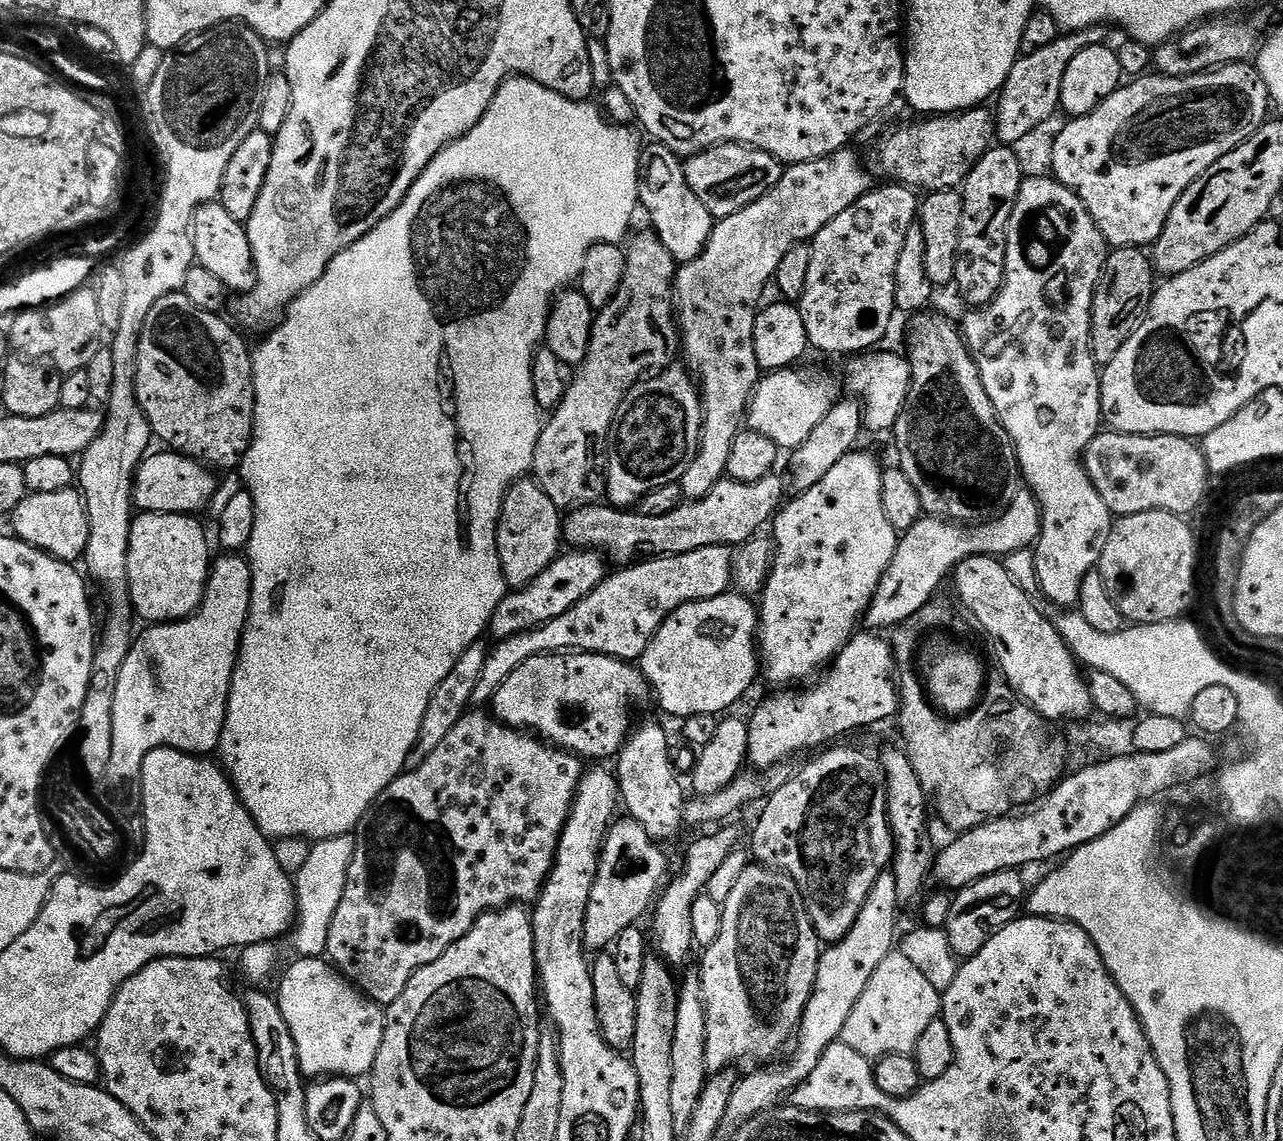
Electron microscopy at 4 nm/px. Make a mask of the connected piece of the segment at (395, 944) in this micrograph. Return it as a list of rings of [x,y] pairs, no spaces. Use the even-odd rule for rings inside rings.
[[[487,711],[465,712],[458,726],[454,726],[454,730],[450,730],[450,734],[446,734],[446,738],[438,742],[438,747],[424,759],[422,766],[401,772],[393,784],[386,786],[386,790],[382,790],[380,797],[372,803],[370,810],[364,816],[363,826],[356,829],[354,833],[356,849],[346,878],[346,890],[330,922],[326,956],[332,967],[343,974],[351,984],[356,985],[369,1000],[373,1000],[375,1004],[387,1006],[396,1001],[398,994],[402,994],[402,990],[406,990],[406,982],[419,968],[430,966],[430,962],[442,958],[442,954],[449,946],[458,942],[458,938],[462,938],[472,929],[478,917],[486,912],[509,906],[531,905],[540,897],[544,883],[548,881],[548,876],[552,873],[552,864],[556,861],[556,851],[560,845],[560,835],[572,812],[572,804],[576,801],[576,791],[585,771],[585,765],[579,756],[557,750],[553,745],[527,731],[509,728],[507,724],[500,723]],[[400,844],[404,847],[404,864],[408,868],[400,868]]]

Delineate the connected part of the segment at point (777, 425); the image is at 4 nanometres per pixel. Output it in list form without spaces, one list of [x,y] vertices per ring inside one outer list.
[[[804,367],[780,369],[761,377],[748,406],[746,422],[749,429],[764,434],[782,450],[793,450],[802,446],[838,401],[836,382],[831,374]]]

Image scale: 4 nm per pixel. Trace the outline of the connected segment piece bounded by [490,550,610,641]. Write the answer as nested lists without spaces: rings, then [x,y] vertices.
[[[568,550],[557,556],[556,561],[532,584],[525,588],[509,591],[502,598],[498,610],[494,610],[494,618],[490,625],[491,635],[496,635],[497,641],[505,640],[508,636],[522,634],[550,622],[560,615],[566,614],[570,606],[578,606],[590,590],[594,590],[609,575],[610,564],[601,553],[591,550]]]

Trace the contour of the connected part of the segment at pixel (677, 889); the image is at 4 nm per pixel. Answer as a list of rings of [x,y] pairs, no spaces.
[[[725,825],[724,828],[714,834],[704,836],[692,843],[684,862],[682,874],[673,880],[672,884],[665,887],[663,894],[654,906],[654,938],[658,948],[657,953],[672,966],[682,963],[694,949],[693,927],[691,925],[690,912],[697,897],[706,889],[709,880],[716,874],[716,870],[722,866],[728,855],[739,845],[738,832],[733,825]]]

